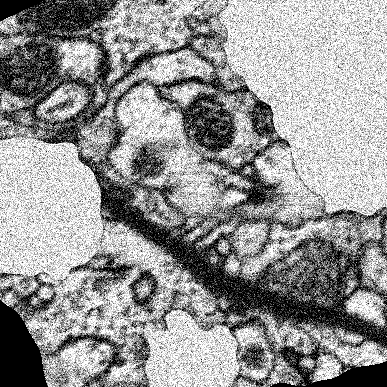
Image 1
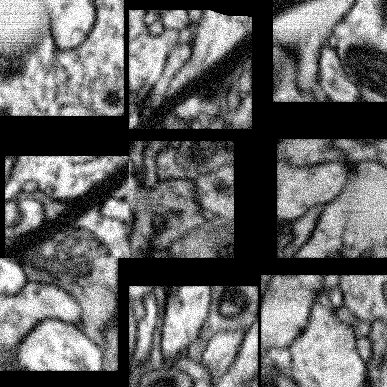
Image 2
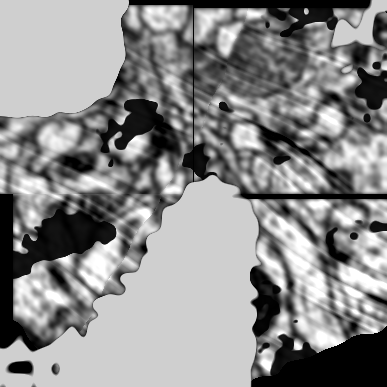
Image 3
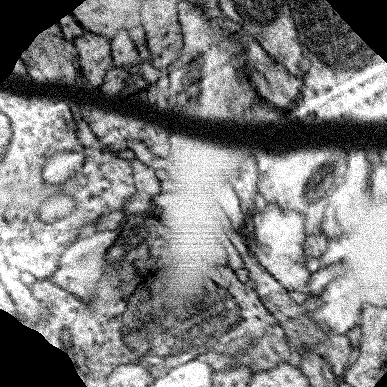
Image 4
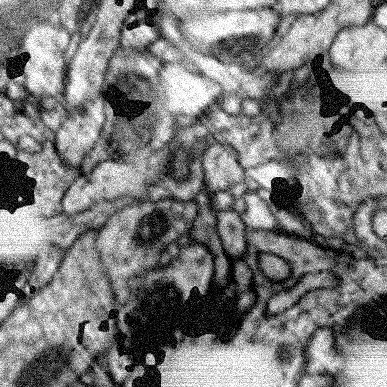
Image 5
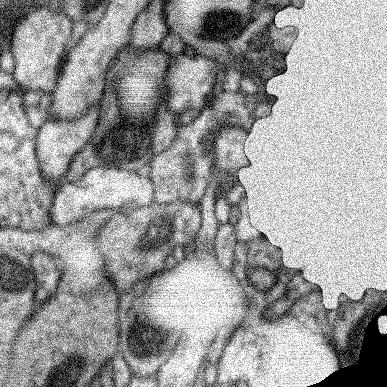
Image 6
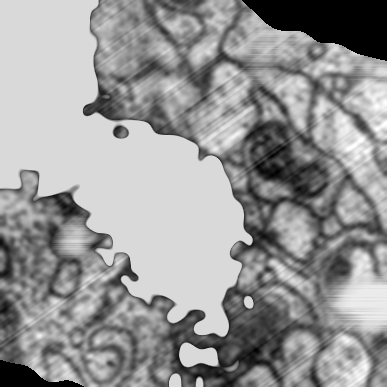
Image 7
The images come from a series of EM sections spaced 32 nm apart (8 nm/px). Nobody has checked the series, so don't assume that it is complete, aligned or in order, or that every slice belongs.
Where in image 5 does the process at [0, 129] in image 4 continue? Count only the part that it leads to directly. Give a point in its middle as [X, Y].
[320, 358]

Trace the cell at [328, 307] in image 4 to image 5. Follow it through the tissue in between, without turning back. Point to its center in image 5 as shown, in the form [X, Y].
[238, 38]

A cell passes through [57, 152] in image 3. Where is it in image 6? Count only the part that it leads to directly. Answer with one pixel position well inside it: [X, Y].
[149, 29]

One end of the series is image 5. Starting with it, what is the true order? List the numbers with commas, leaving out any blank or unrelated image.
5, 6, 7, 2, 1, 3, 4

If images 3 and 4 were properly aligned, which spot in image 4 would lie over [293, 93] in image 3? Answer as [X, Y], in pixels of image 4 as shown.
[132, 278]

